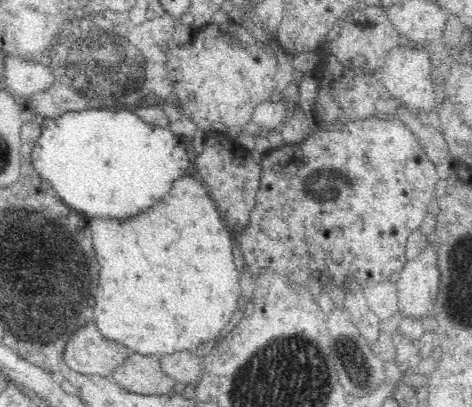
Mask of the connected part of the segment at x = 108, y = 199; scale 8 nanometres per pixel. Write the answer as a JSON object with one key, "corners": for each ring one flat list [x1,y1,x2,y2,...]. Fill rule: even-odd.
{"corners":[[79,110,79,112,67,112,65,116,57,116,53,120,47,120,43,124,43,132,41,138,37,140,35,148,33,148,33,166,39,172,39,176,43,176,45,180,49,180,53,184,53,188,57,190,57,196,69,204,71,208,83,212,85,216,111,216,111,218,127,218,127,216,135,216,139,212,143,212,145,208,151,208,153,204,157,204,159,200,163,200,163,196,171,190,173,182,185,174,185,170,191,170,191,144,184,138,175,135,171,129,165,126,147,124,141,120,137,114,133,112,111,112,111,110]]}

